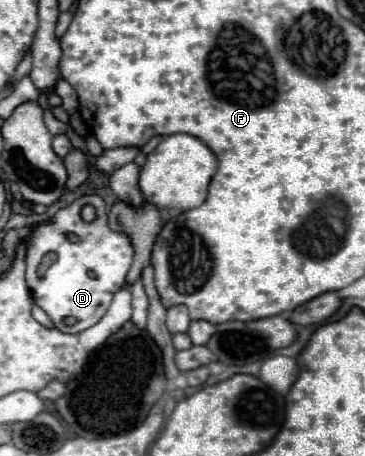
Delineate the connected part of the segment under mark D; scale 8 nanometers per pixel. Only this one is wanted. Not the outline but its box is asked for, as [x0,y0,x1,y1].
[26,195,134,333]

